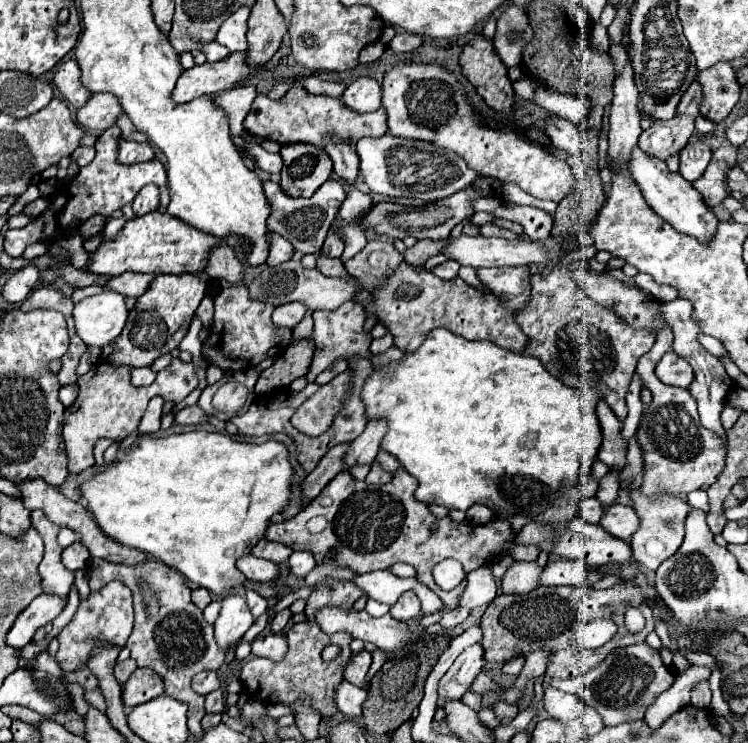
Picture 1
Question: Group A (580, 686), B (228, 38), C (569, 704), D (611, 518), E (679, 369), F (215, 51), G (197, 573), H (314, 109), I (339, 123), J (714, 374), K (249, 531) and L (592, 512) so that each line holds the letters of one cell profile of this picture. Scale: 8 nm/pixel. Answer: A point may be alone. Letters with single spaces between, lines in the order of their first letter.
A
B
C
D
E
F
G K
H I
J
L

